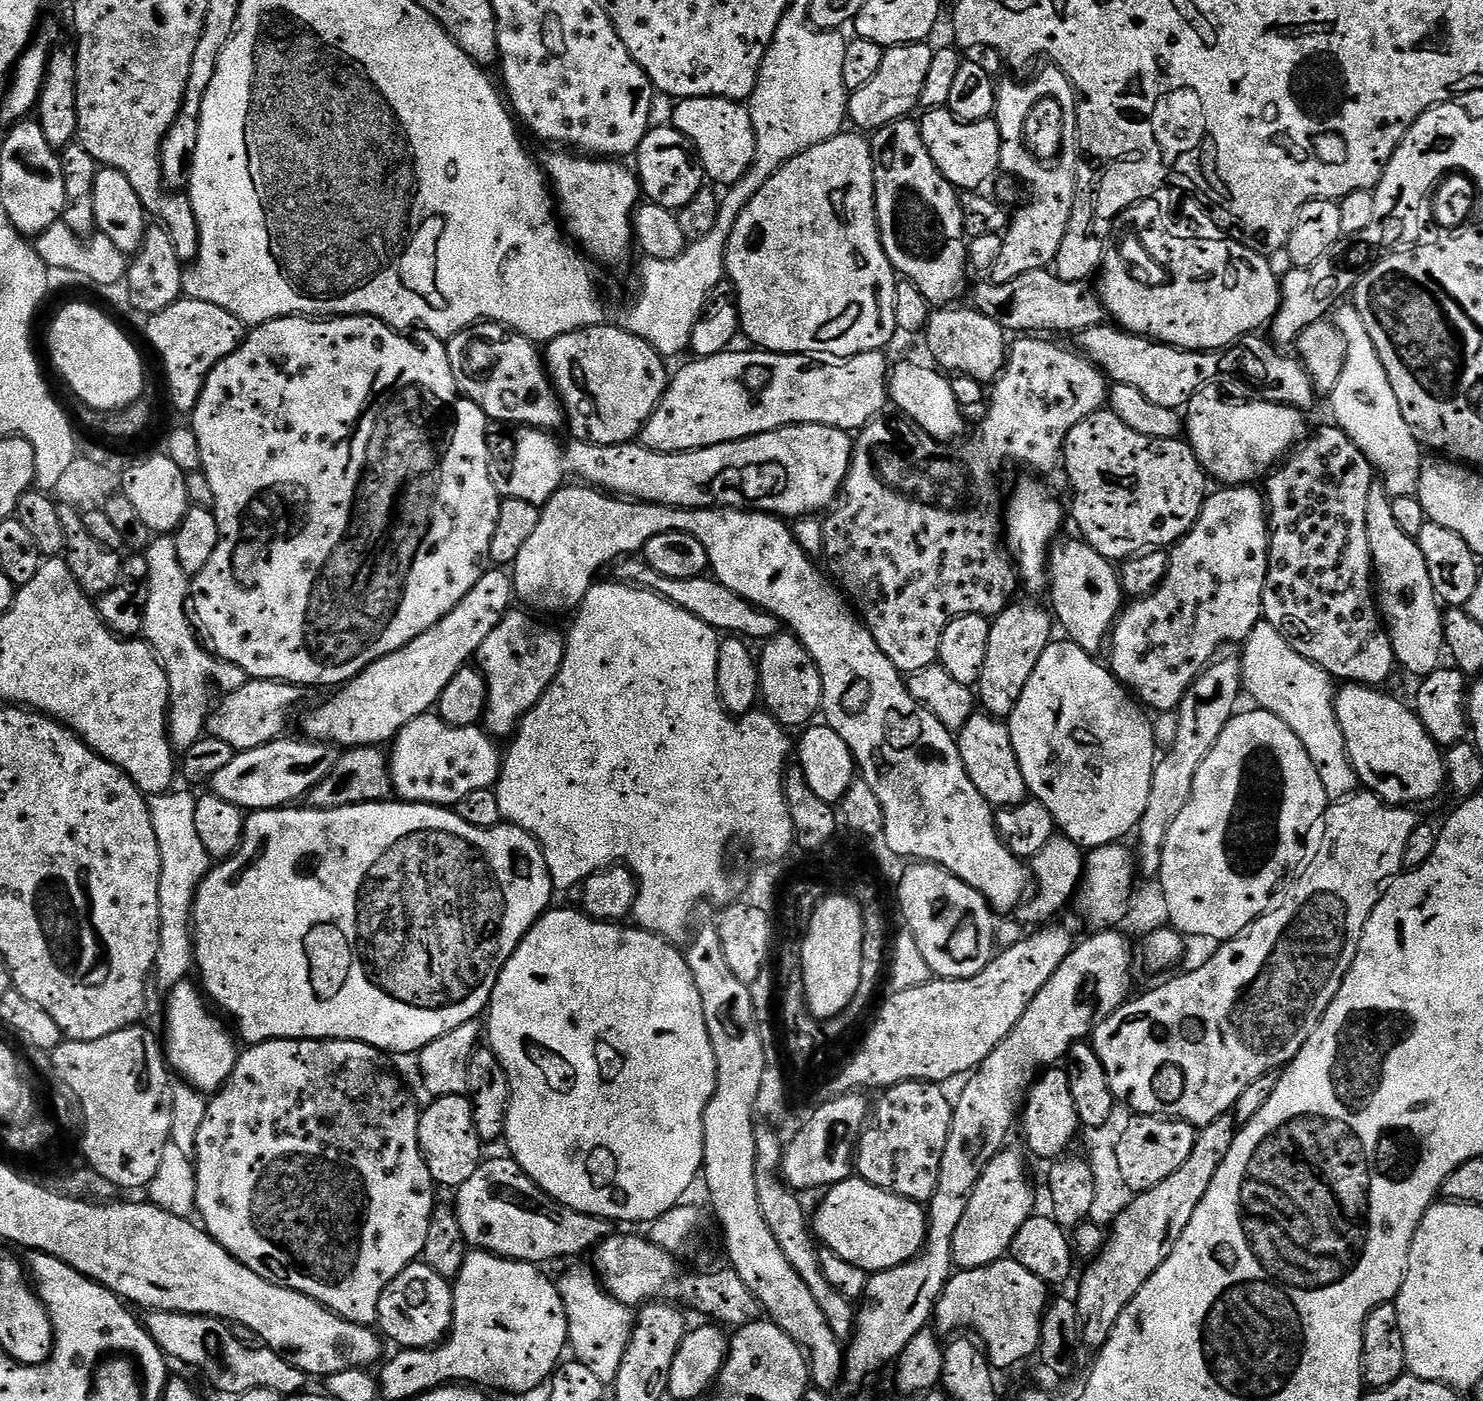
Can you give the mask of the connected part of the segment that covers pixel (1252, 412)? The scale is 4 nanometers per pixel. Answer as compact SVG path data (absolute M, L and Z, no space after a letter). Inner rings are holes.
M1207 384L1189 398L1182 416L1186 440L1205 473L1215 483L1217 480L1217 485L1248 486L1259 478L1260 468L1279 465L1305 439L1305 413L1290 404L1275 404L1259 398L1227 400L1218 389L1216 384Z

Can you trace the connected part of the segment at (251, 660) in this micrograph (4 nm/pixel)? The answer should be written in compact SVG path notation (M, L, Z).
M283 316L253 327L245 335L238 350L234 350L234 354L230 354L225 360L218 362L218 366L214 366L214 370L206 378L196 408L190 413L190 426L194 430L194 434L198 434L198 446L202 449L202 462L204 463L202 471L206 478L210 478L210 490L214 490L214 502L216 503L214 511L220 531L220 541L214 550L214 555L210 557L210 562L206 562L206 566L202 566L198 575L191 577L190 608L198 624L198 619L200 619L199 627L202 632L202 627L204 627L203 635L205 637L208 635L212 639L211 651L224 663L238 666L243 670L245 677L254 680L281 680L284 684L301 686L320 686L320 683L343 686L367 670L374 662L378 662L378 658L386 658L386 654L394 654L398 650L402 650L402 646L414 642L414 638L418 638L418 634L430 630L430 626L434 626L442 618L446 618L446 614L450 614L450 610L454 610L454 606L458 606L458 602L462 602L462 598L466 598L466 594L470 594L470 590L474 590L474 586L478 586L478 582L489 567L490 538L494 538L494 526L498 526L498 510L502 499L494 490L494 482L490 482L490 466L488 465L490 421L475 402L461 393L454 378L454 370L450 366L448 349L441 337L425 335L423 337L425 340L421 342L419 348L414 341L407 340L404 336L407 335L401 334L395 328L388 327L383 320L375 320L373 316L338 316L335 318Z

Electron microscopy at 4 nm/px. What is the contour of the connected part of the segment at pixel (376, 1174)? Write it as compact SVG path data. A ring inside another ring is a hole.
M271 1040L245 1047L237 1055L234 1070L224 1087L209 1099L206 1122L202 1122L202 1130L198 1130L194 1161L198 1182L196 1210L204 1231L212 1239L270 1283L314 1298L343 1320L369 1326L376 1324L382 1290L386 1290L402 1270L421 1259L426 1246L426 1230L430 1230L432 1211L438 1203L438 1188L418 1142L421 1105L416 1105L407 1086L390 1069L384 1068L384 1060L385 1053L379 1048L357 1040Z

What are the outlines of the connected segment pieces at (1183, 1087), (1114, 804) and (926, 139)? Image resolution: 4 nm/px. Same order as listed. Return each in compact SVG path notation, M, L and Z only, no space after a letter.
M1367 790L1357 791L1345 799L1329 803L1328 809L1324 812L1322 827L1319 829L1319 832L1321 831L1320 845L1317 846L1313 856L1311 853L1310 859L1295 877L1297 880L1292 888L1292 897L1281 908L1273 907L1259 920L1255 920L1244 935L1221 943L1217 947L1220 949L1201 968L1196 968L1193 972L1188 972L1185 976L1162 985L1161 988L1152 988L1145 996L1137 995L1129 999L1128 1003L1121 1006L1117 1012L1099 1021L1092 1029L1090 1043L1106 1070L1106 1078L1110 1078L1110 1090L1116 1095L1117 1101L1124 1103L1125 1100L1133 1108L1131 1110L1133 1113L1142 1116L1162 1116L1169 1120L1185 1120L1199 1130L1205 1128L1210 1122L1214 1122L1214 1118L1229 1115L1235 1109L1238 1098L1242 1098L1242 1094L1255 1080L1262 1078L1267 1072L1276 1072L1291 1064L1302 1050L1302 1046L1306 1046L1310 1034L1314 1034L1314 1030L1322 1022L1330 1002L1334 1002L1346 974L1352 968L1354 958L1358 954L1358 946L1364 937L1366 922L1372 911L1376 909L1382 889L1401 875L1404 868L1406 842L1418 826L1418 819L1416 820L1412 812L1415 811L1408 806L1389 806L1380 797Z
M1053 639L1046 646L1046 650L1042 650L1042 658L1038 658L1038 666L1034 666L1034 674L1030 674L1030 682L1026 682L1026 690L1022 690L1022 698L1018 698L1018 706L1014 706L1012 715L1006 720L1014 754L1018 754L1018 766L1026 778L1029 793L1035 799L1041 800L1046 810L1050 810L1050 814L1056 819L1057 829L1084 850L1123 841L1125 839L1123 836L1131 828L1133 831L1139 825L1142 814L1146 814L1146 802L1150 802L1150 782L1154 778L1154 770L1158 763L1158 749L1154 742L1154 730L1149 713L1133 699L1128 689L1112 675L1111 671L1105 665L1103 668L1096 659L1093 653L1082 650L1073 640Z
M933 108L923 113L918 123L922 142L934 158L934 166L958 190L976 190L992 175L997 175L1000 167L1000 135L995 119L975 121L964 124L944 108Z

